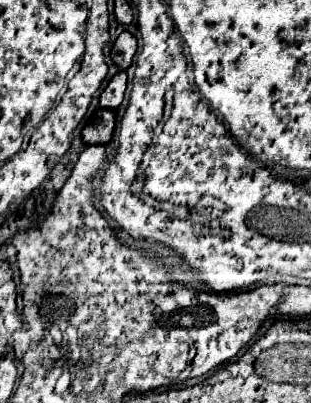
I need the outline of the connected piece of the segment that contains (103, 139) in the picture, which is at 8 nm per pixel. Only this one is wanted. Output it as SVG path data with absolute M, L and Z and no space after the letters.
M98 109L82 129L82 139L86 145L106 145L110 143L116 127L116 111Z

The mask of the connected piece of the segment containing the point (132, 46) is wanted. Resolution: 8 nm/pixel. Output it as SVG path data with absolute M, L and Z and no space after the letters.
M122 31L120 37L116 39L116 43L112 45L112 61L120 67L120 69L128 69L132 63L132 57L136 53L138 45L136 45L136 37L130 31Z

